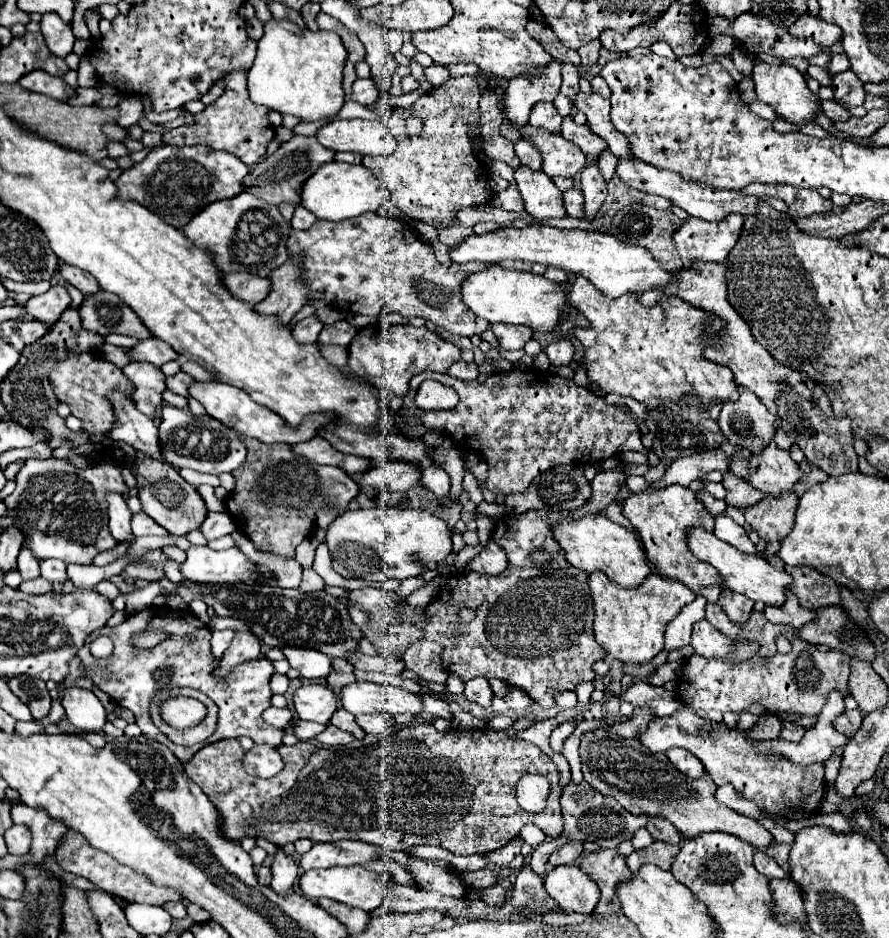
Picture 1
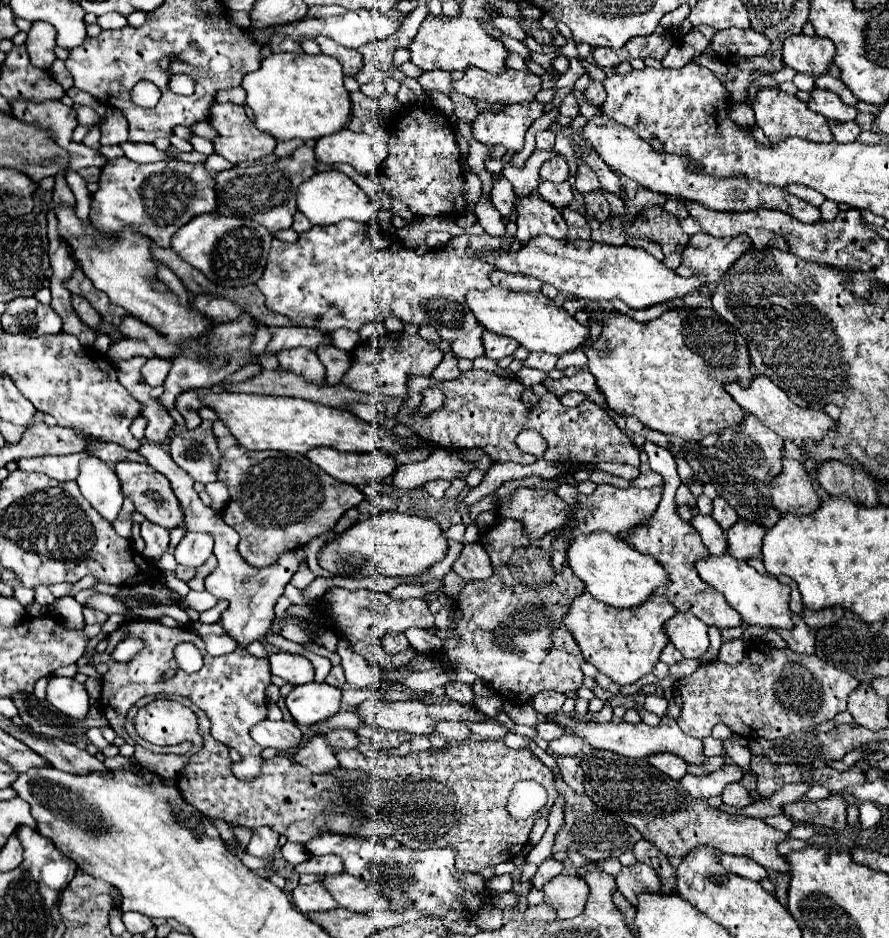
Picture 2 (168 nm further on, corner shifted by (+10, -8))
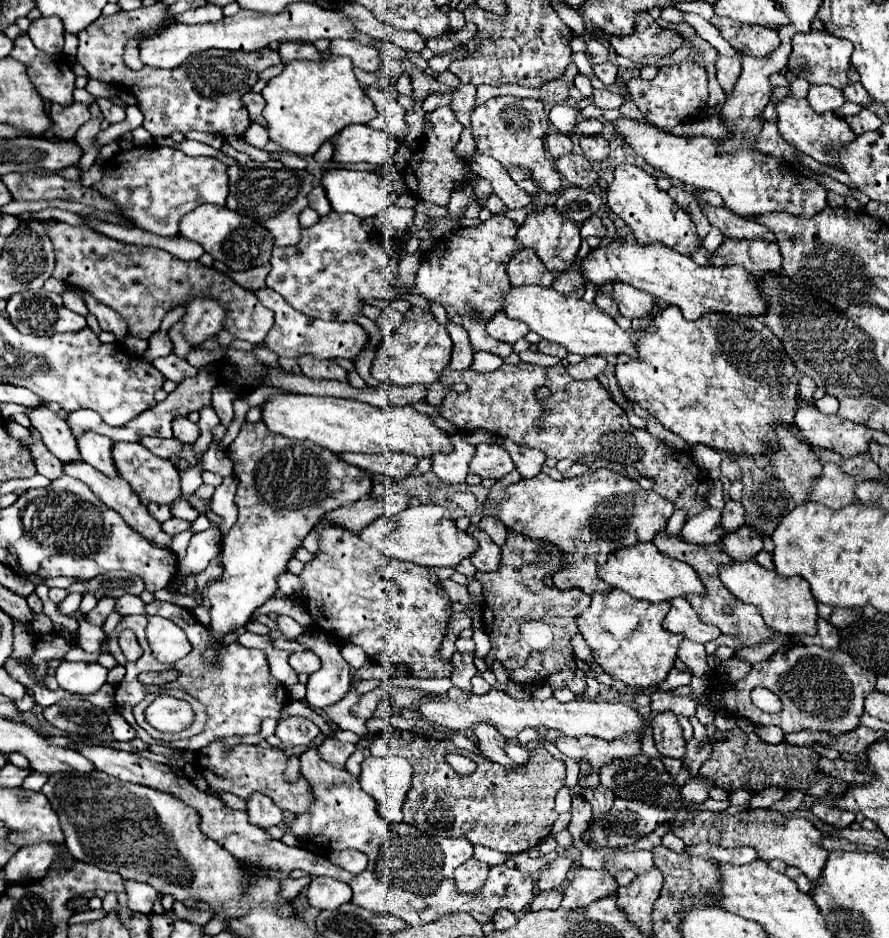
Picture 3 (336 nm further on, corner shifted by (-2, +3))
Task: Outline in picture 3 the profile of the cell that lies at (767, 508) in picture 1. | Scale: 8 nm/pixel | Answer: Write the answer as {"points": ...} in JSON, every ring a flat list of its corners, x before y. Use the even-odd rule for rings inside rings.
{"points":[[744,524,736,532,724,534,724,538,722,538,722,542,718,546,732,560,752,560,764,548,764,542,760,540,760,536,756,536,756,532,752,532,752,528,748,528]]}

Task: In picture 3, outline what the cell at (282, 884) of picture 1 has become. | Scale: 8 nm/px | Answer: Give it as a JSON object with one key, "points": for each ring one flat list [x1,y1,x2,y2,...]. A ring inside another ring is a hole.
{"points":[[252,794,252,798,248,800,248,816,250,822,256,826,280,826,284,822,284,812,264,794]]}

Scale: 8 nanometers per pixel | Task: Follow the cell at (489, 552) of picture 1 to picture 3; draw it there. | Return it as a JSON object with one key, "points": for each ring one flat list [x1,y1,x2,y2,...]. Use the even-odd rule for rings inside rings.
{"points":[[470,526,466,532,478,540,478,550,470,556,472,564,480,572,494,572,496,568,500,568,500,548,492,542,492,538,476,526]]}

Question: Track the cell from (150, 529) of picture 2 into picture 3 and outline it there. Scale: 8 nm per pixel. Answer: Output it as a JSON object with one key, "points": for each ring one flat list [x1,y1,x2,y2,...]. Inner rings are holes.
{"points":[[170,518,170,520,162,522,162,530,164,530,166,534,170,534,170,536,176,536,176,534,188,530,188,528,190,528,190,522,180,520,180,518]]}

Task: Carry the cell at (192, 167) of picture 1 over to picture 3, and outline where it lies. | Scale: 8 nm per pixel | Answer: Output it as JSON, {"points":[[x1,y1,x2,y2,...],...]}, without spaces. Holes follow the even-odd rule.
{"points":[[148,144,134,146,118,152,104,164,104,176,94,188,112,200,120,212,128,212,132,222,148,232,160,236,176,236,178,222,184,214,200,204,226,204,228,176,226,164,210,156,186,156,184,152,168,146]]}

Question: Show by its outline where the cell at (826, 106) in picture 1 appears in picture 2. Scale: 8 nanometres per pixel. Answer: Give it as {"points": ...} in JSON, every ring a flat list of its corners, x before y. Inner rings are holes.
{"points":[[828,121,830,131,834,133,834,139,840,143,846,141,856,141,856,137,862,133,862,127,856,121,848,121,848,123,840,123,840,121]]}

